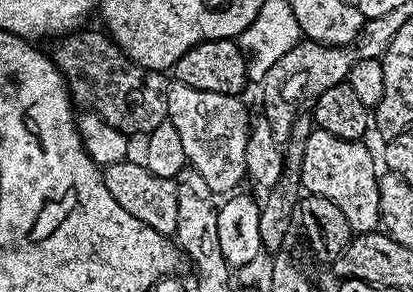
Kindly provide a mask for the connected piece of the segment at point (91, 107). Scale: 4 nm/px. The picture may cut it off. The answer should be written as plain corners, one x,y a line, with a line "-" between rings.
85,27
64,34
57,43
51,49
51,56
78,110
99,115
99,119
111,123
111,127
126,135
148,135
166,120
171,81
164,72
132,61
104,31
96,33

